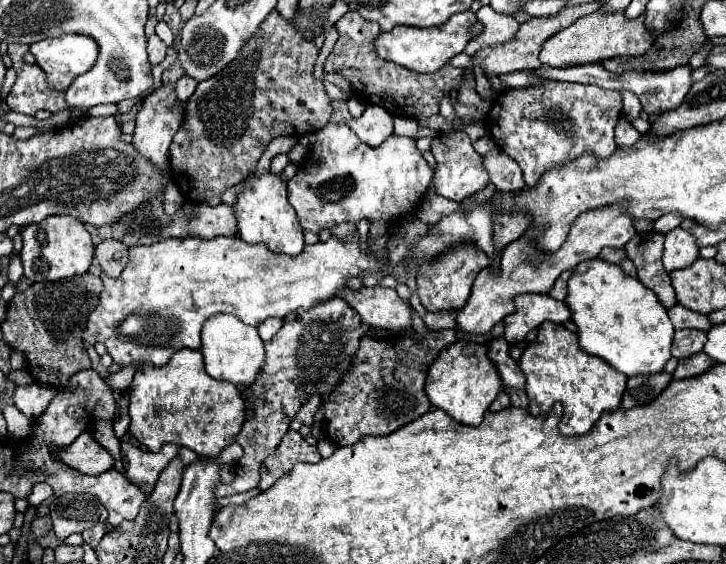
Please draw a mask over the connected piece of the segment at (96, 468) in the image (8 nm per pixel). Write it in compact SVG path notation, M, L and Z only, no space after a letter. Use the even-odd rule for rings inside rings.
M90 432L80 434L70 446L66 446L64 450L56 450L54 452L58 460L68 462L70 468L82 472L82 474L102 474L106 470L114 468L114 458L110 456L110 452L100 446Z

